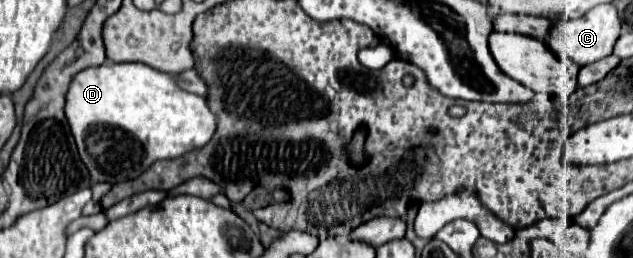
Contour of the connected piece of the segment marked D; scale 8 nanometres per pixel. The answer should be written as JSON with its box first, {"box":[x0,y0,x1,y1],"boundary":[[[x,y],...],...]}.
{"box":[66,62,216,184],"boundary":[[[106,62],[102,66],[78,72],[66,96],[66,118],[70,122],[78,154],[90,172],[92,184],[98,182],[118,184],[140,178],[140,174],[144,174],[144,170],[148,170],[148,166],[152,166],[158,160],[180,158],[192,150],[198,150],[200,146],[206,146],[212,134],[216,132],[216,114],[208,110],[206,98],[180,90],[180,86],[176,86],[174,76],[158,72],[138,62],[132,64]]]}

